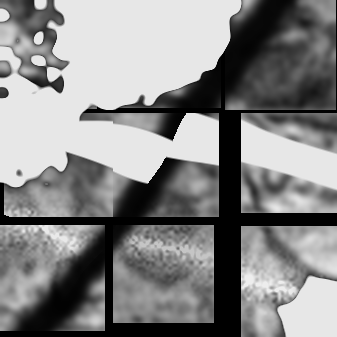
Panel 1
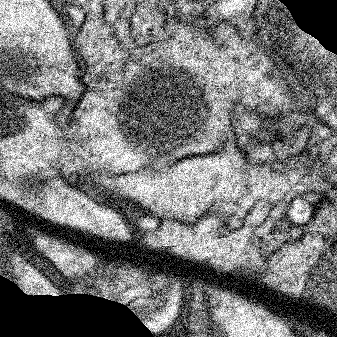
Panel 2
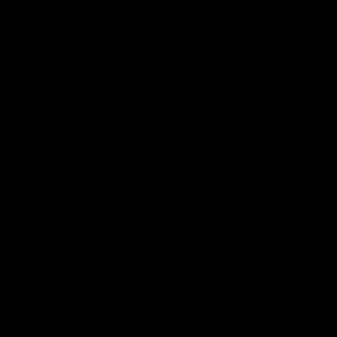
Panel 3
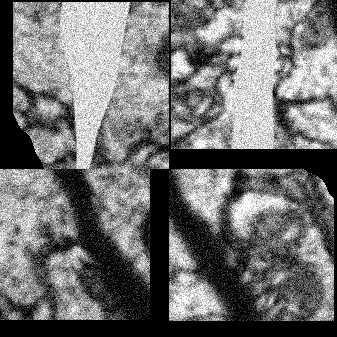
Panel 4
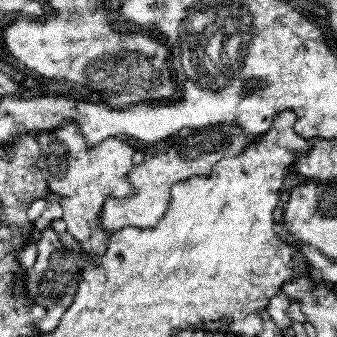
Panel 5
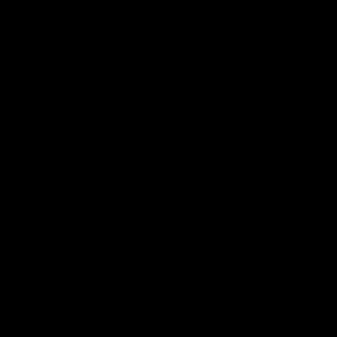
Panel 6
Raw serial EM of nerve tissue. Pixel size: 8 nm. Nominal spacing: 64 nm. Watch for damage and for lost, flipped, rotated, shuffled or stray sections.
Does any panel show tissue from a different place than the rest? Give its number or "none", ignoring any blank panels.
none

